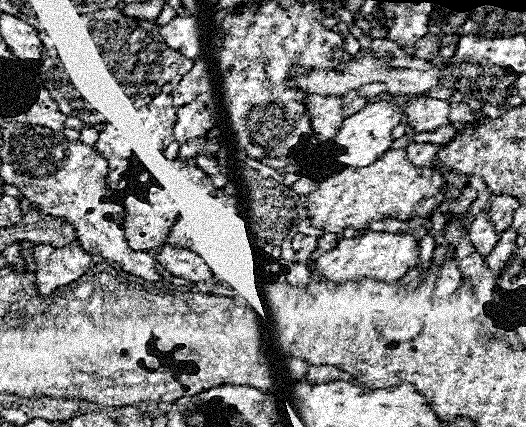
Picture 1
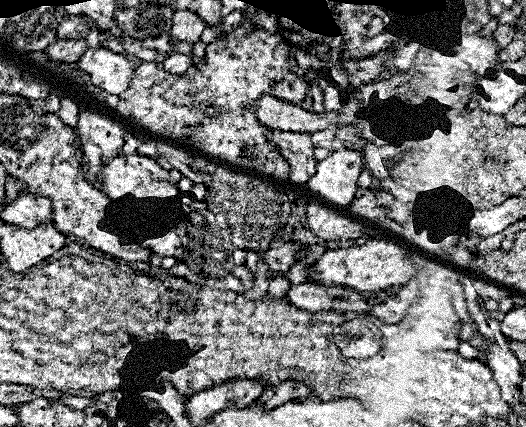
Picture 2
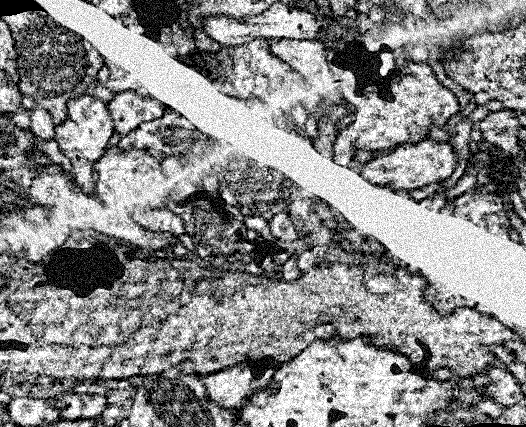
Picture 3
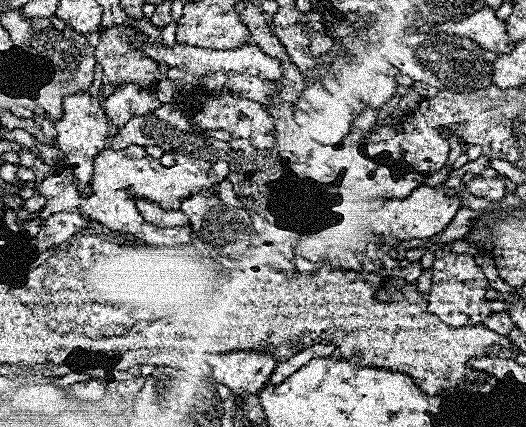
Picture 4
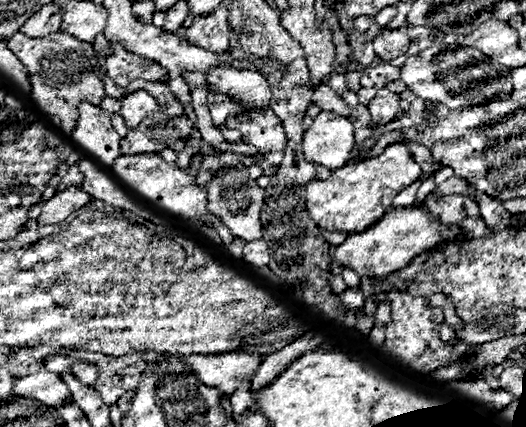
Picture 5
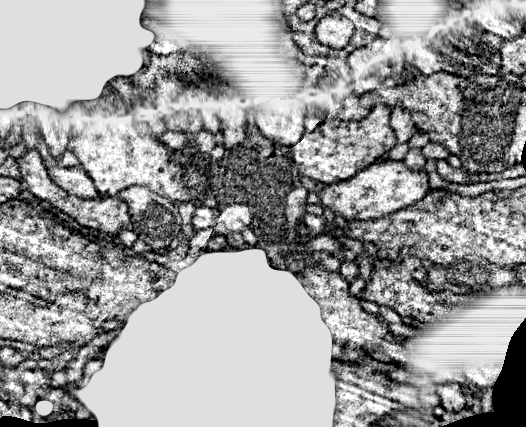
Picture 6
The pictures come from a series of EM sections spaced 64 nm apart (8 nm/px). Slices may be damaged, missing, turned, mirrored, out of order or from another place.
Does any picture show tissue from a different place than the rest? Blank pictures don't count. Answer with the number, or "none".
none

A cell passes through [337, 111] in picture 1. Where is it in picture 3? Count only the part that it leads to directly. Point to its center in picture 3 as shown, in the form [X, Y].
[308, 57]

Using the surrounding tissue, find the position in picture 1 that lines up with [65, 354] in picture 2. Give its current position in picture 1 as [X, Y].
[124, 368]

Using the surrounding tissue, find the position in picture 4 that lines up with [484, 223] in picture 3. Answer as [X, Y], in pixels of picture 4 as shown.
[463, 287]

